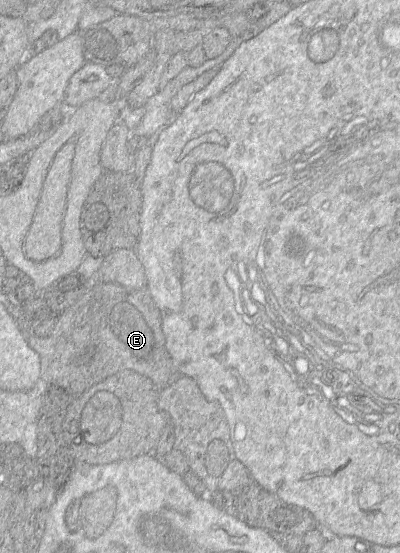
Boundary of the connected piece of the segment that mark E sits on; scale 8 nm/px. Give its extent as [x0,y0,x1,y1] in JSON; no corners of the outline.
[27,283,186,397]

